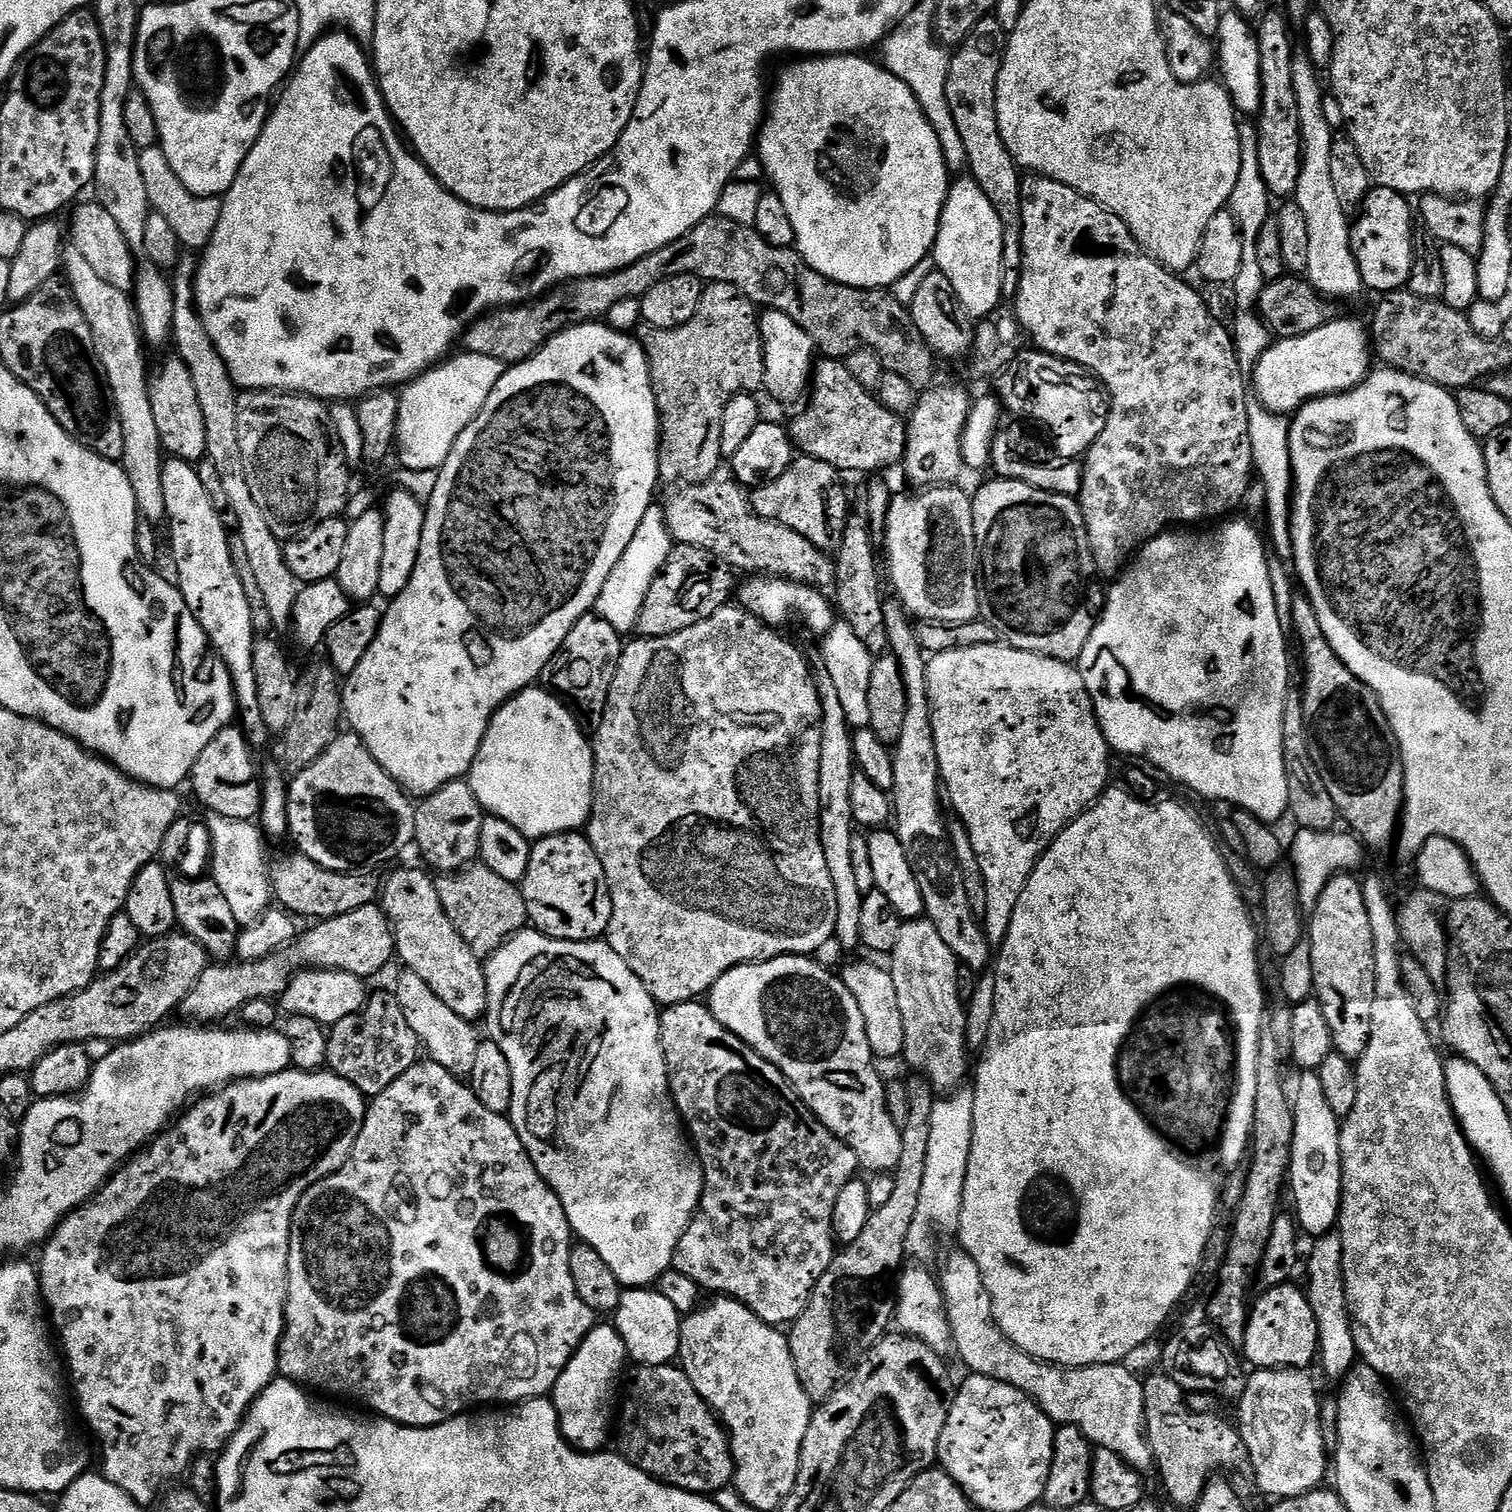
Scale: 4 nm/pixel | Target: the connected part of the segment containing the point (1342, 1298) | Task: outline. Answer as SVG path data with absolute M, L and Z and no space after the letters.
M1338 1228L1332 1229L1322 1236L1315 1237L1310 1252L1310 1258L1306 1260L1306 1268L1308 1264L1308 1284L1306 1283L1306 1291L1311 1309L1314 1310L1315 1320L1319 1324L1319 1342L1320 1351L1318 1353L1318 1362L1322 1364L1325 1374L1336 1382L1341 1381L1347 1376L1349 1370L1355 1367L1359 1352L1353 1338L1351 1312L1348 1308L1348 1299L1345 1294L1344 1282L1344 1251L1342 1250L1342 1234Z

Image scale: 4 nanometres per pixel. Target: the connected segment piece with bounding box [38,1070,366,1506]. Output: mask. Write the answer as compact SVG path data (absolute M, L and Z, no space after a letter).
M289 1070L287 1072L279 1072L278 1074L270 1074L269 1076L257 1076L251 1080L234 1080L230 1084L224 1085L223 1088L201 1095L171 1127L161 1132L147 1147L137 1152L131 1160L121 1164L112 1173L110 1179L100 1187L100 1191L96 1193L93 1199L89 1200L87 1204L83 1204L82 1207L74 1209L74 1211L60 1221L60 1225L57 1226L55 1232L48 1237L43 1245L42 1251L44 1253L40 1256L40 1264L38 1263L40 1294L47 1311L50 1313L50 1324L58 1337L59 1347L62 1349L62 1360L66 1365L66 1376L70 1381L71 1391L72 1388L76 1391L76 1404L80 1407L80 1416L84 1419L85 1426L92 1431L92 1436L96 1439L97 1446L100 1447L99 1471L107 1480L114 1482L114 1486L118 1486L118 1490L124 1490L136 1504L147 1506L149 1503L148 1505L151 1505L165 1485L169 1482L179 1481L176 1479L179 1476L181 1479L187 1473L192 1460L197 1456L223 1452L224 1447L228 1445L228 1441L240 1429L240 1423L244 1421L245 1414L247 1414L249 1408L252 1407L252 1404L262 1394L264 1387L271 1380L277 1379L278 1369L276 1363L280 1357L280 1340L284 1337L284 1307L286 1306L286 1294L288 1293L288 1259L290 1258L292 1215L302 1198L302 1194L306 1194L306 1190L310 1190L310 1186L322 1182L330 1174L337 1172L346 1162L346 1158L362 1130L365 1111L365 1096L353 1084L346 1082L346 1078L334 1074L331 1070L312 1072Z

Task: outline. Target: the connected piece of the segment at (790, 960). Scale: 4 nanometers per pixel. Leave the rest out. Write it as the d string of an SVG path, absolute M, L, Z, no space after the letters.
M779 956L773 960L758 960L755 964L739 964L737 968L724 972L722 978L718 978L718 982L714 982L712 989L706 993L706 1003L708 1009L714 1014L714 1018L718 1018L718 1022L722 1022L722 1026L726 1026L726 1030L730 1030L735 1036L742 1038L742 1042L749 1044L758 1055L766 1058L774 1066L778 1066L778 1070L782 1070L784 1077L792 1083L792 1087L800 1095L802 1102L806 1102L809 1110L836 1137L842 1142L846 1142L846 1146L850 1146L850 1150L854 1150L856 1163L861 1169L869 1168L867 1171L872 1174L892 1172L896 1169L898 1158L902 1158L902 1134L900 1133L900 1127L891 1120L887 1110L885 1081L883 1079L880 1080L875 1066L872 1065L874 1057L870 1042L866 1038L866 1022L862 1022L862 1010L858 1010L858 1002L854 1002L854 994L850 994L850 990L846 990L843 979L835 971L824 968L815 958L809 958L808 956Z

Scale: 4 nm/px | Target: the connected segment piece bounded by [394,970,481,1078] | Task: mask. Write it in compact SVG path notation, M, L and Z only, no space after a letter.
M407 970L401 973L394 985L398 1006L402 1006L402 1014L406 1014L410 1030L414 1030L414 1034L420 1039L420 1047L427 1059L450 1070L450 1074L461 1078L471 1077L481 1041L481 1037L476 1036L472 1029L475 1027L469 1021L458 1018L458 1014L454 1014L454 1010L450 1010L450 1006L446 1006L446 1002L442 1002L442 998L438 998L438 994L434 994L434 990L430 990L430 986L426 986L426 982L418 978L418 974Z

